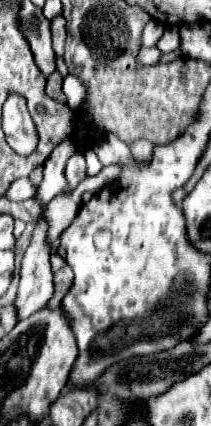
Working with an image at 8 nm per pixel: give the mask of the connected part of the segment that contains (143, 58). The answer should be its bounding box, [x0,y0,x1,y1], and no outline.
[136,46,162,66]

